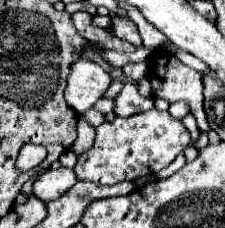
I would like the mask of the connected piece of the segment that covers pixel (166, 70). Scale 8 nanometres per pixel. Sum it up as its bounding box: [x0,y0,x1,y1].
[148,46,208,132]

